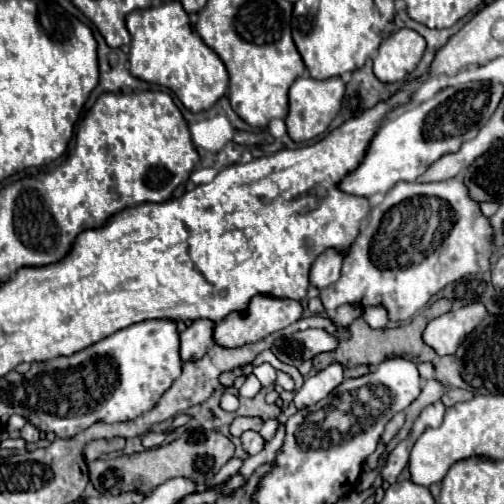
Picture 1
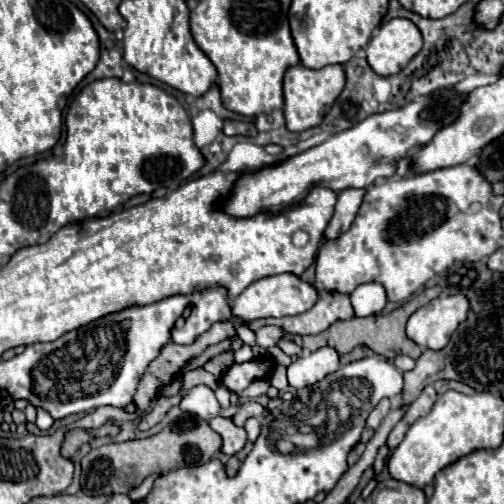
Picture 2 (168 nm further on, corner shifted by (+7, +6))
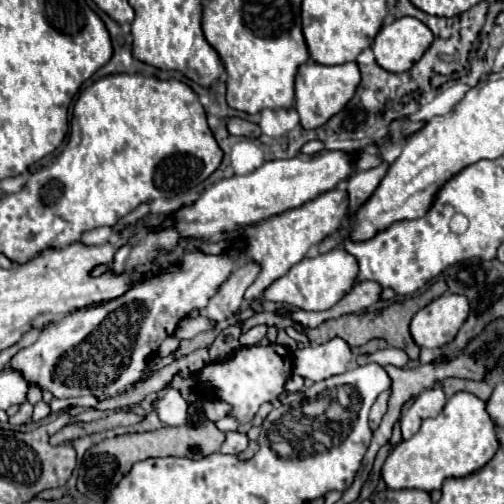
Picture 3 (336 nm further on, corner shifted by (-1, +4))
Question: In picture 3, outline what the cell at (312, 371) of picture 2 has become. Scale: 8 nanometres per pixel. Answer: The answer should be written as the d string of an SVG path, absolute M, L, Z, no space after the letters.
M336 337L324 345L298 349L294 353L292 373L310 381L322 381L332 375L344 373L348 369L350 359L352 359L352 353L348 343Z

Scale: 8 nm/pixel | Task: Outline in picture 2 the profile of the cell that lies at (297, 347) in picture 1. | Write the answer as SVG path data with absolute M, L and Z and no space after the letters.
M264 325L258 331L254 331L256 335L256 343L264 349L270 349L272 345L278 345L278 341L284 337L284 329L276 327L276 325Z

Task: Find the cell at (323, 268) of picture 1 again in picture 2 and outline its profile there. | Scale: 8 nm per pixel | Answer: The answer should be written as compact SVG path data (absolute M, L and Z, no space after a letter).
M344 189L338 195L336 211L334 211L330 225L326 229L326 239L336 239L340 233L344 233L352 225L356 213L360 209L364 193L366 193L366 189Z

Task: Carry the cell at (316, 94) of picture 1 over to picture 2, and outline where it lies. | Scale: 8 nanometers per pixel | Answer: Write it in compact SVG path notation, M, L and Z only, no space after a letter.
M294 65L284 75L284 117L290 131L306 131L318 127L326 113L326 103L336 101L344 89L342 65L326 65L324 69L308 69L304 65Z

